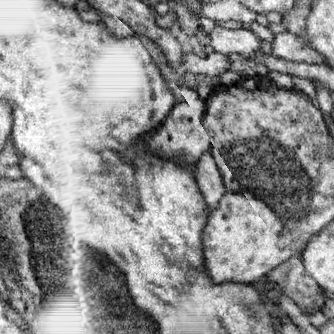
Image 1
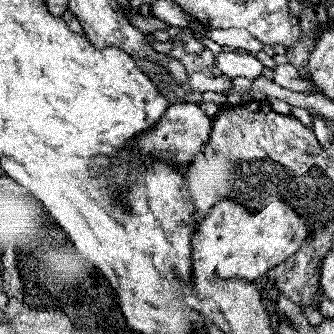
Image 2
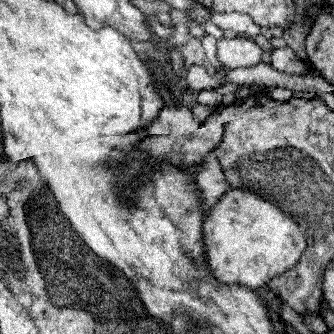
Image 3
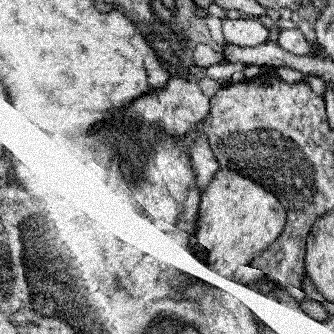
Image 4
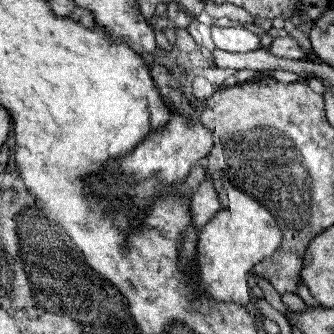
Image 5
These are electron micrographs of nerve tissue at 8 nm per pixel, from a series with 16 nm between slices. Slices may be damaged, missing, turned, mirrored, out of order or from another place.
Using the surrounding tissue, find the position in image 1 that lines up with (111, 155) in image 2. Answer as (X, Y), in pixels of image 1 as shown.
(118, 151)

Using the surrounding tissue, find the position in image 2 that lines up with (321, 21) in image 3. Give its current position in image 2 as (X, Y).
(325, 40)

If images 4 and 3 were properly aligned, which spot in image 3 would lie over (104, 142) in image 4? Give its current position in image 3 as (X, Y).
(103, 178)

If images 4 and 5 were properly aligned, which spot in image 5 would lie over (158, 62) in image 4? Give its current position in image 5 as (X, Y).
(161, 98)

